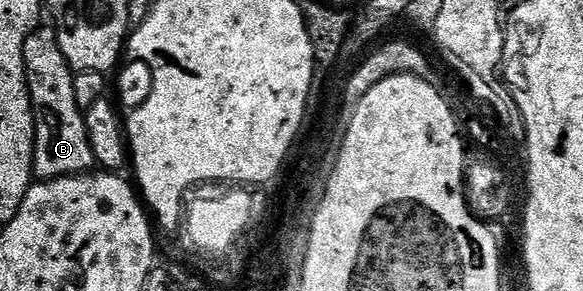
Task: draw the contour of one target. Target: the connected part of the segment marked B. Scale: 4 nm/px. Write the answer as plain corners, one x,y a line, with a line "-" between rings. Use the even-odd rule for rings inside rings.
39,26
24,41
22,56
34,114
33,178
41,181
89,172
95,166
95,161
86,128
86,116
83,108
76,105
74,96
76,72
68,65
60,49
58,36
49,26

